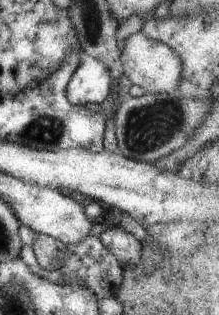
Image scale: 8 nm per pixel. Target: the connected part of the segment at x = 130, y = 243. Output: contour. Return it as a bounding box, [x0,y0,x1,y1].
[99,226,143,267]

